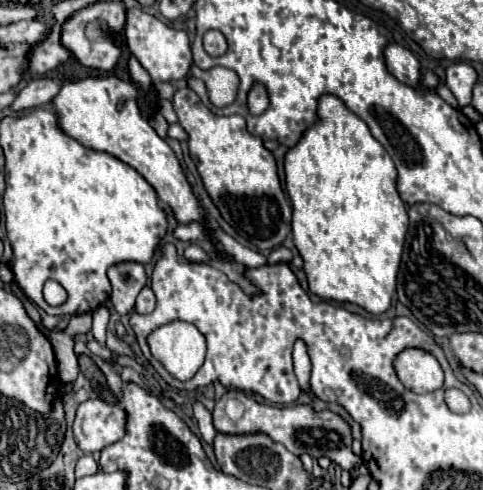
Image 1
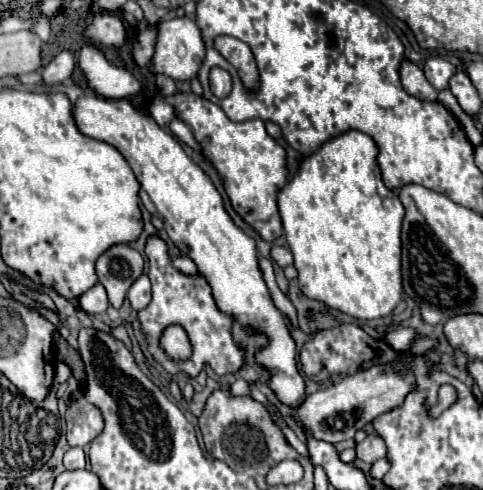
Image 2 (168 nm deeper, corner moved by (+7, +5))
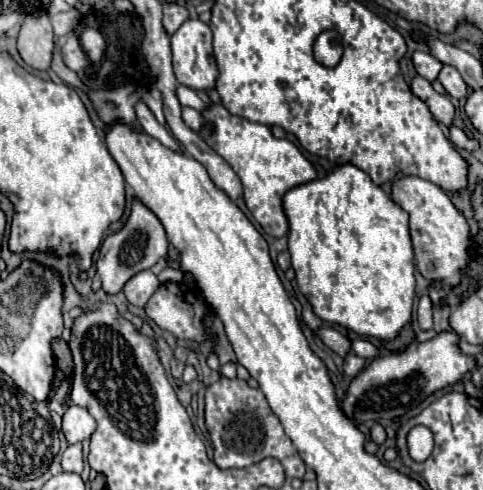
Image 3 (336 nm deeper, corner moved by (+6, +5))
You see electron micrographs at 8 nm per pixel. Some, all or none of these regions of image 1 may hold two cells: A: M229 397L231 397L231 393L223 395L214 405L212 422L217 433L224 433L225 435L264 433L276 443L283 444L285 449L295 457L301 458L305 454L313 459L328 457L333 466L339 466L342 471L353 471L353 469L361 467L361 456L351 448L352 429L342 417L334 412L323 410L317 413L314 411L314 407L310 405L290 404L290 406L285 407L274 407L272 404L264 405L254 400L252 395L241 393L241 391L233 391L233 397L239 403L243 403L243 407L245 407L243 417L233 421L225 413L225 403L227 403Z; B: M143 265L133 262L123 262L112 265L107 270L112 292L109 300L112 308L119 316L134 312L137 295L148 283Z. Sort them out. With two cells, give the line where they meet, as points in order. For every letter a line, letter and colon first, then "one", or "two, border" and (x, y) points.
A: one
B: one

